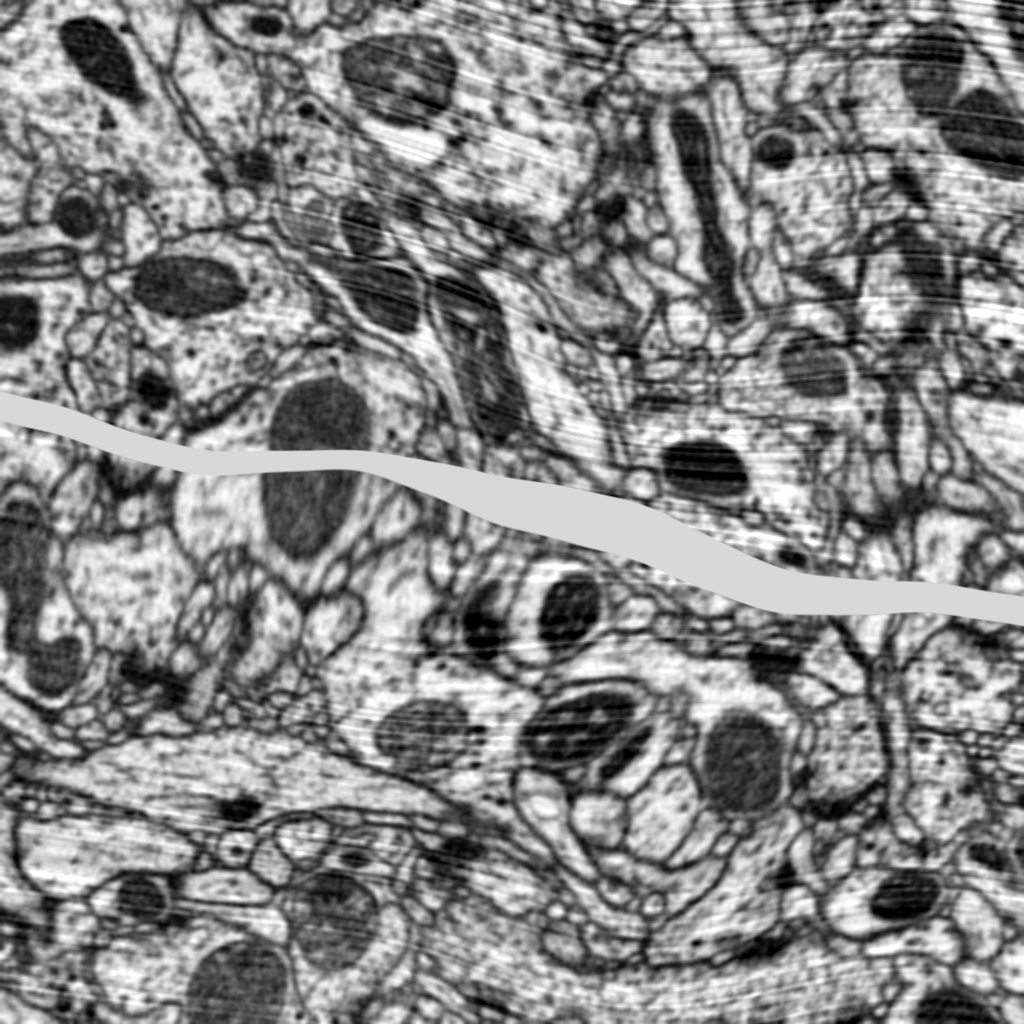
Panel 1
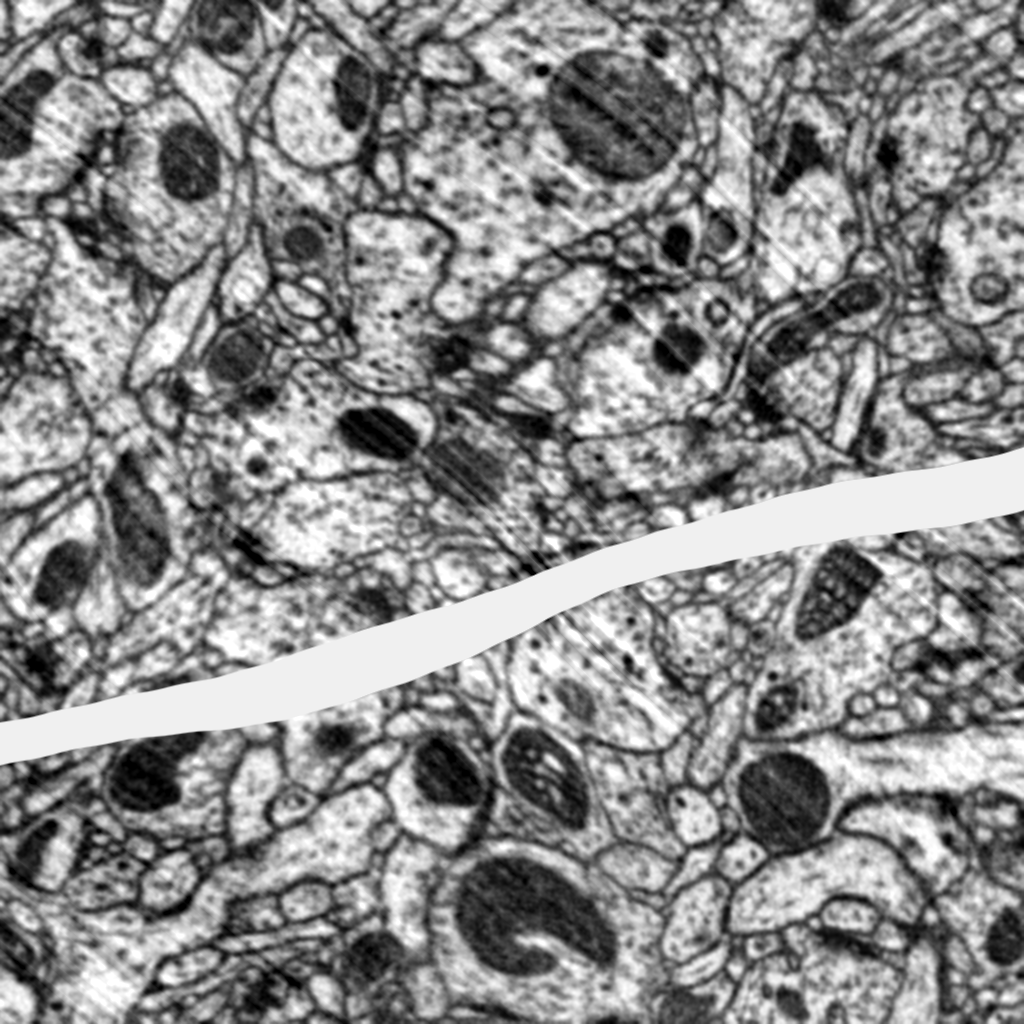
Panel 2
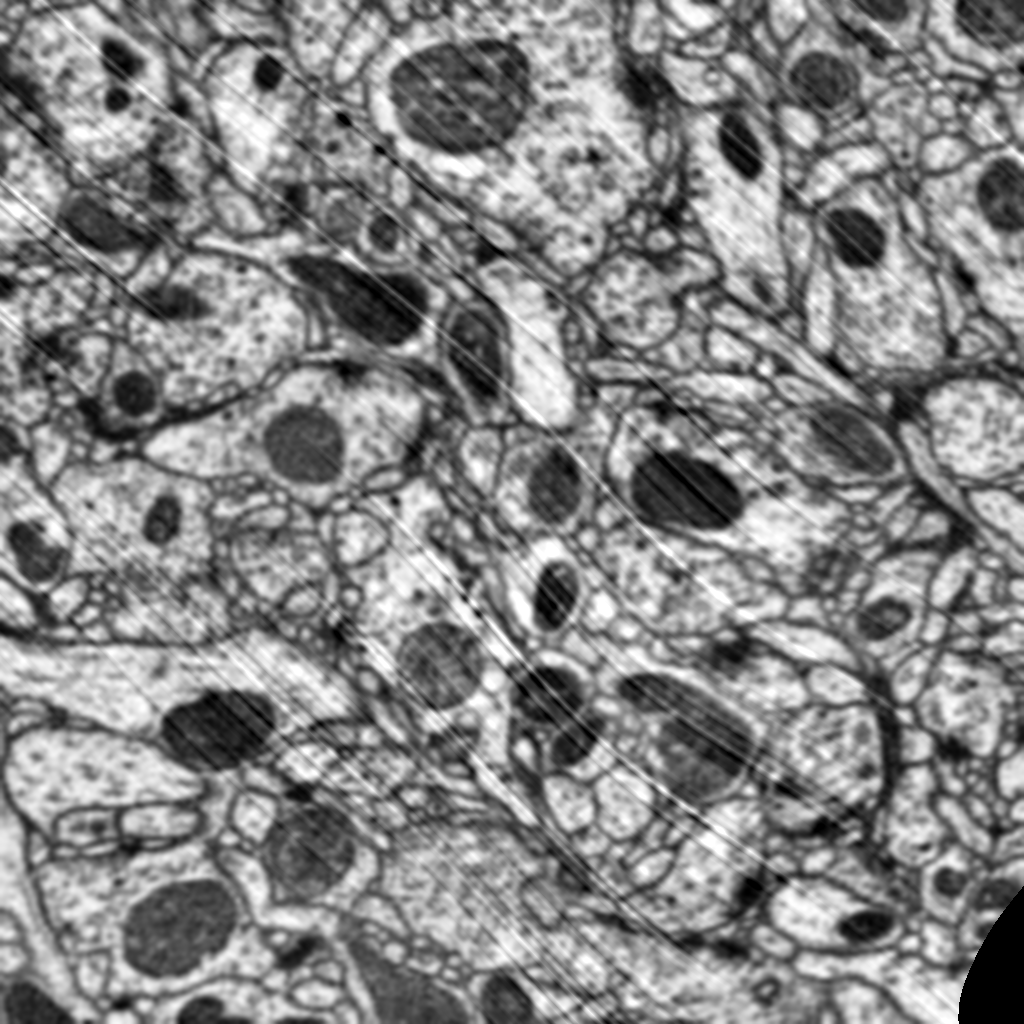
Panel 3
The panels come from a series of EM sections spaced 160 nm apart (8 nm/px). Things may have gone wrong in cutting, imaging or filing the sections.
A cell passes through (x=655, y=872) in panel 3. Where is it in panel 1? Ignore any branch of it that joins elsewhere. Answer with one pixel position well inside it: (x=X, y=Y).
(x=687, y=886)

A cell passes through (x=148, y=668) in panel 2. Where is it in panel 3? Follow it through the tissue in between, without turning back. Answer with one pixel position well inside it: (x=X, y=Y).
(x=838, y=687)

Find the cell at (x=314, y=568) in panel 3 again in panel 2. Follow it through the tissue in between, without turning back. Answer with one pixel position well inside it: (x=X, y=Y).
(x=755, y=605)

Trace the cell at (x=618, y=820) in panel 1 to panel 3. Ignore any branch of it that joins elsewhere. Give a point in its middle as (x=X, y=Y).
(x=572, y=803)

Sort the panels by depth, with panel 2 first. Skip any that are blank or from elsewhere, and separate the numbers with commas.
2, 3, 1

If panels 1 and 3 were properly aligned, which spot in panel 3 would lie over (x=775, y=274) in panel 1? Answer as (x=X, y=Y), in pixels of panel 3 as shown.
(x=832, y=344)

